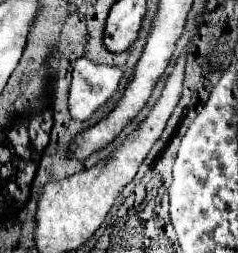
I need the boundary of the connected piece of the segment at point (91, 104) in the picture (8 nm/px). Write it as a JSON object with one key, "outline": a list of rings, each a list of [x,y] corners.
{"outline":[[[79,58],[69,88],[69,112],[75,120],[89,120],[117,92],[123,68]]]}

